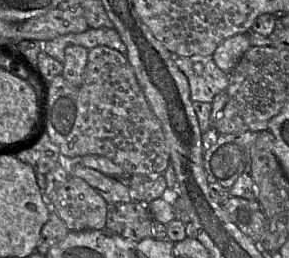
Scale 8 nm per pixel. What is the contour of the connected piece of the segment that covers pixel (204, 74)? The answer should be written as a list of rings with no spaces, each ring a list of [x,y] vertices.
[[[172,56],[177,67],[188,79],[192,101],[212,103],[218,93],[227,90],[229,74],[222,71],[212,57]]]

